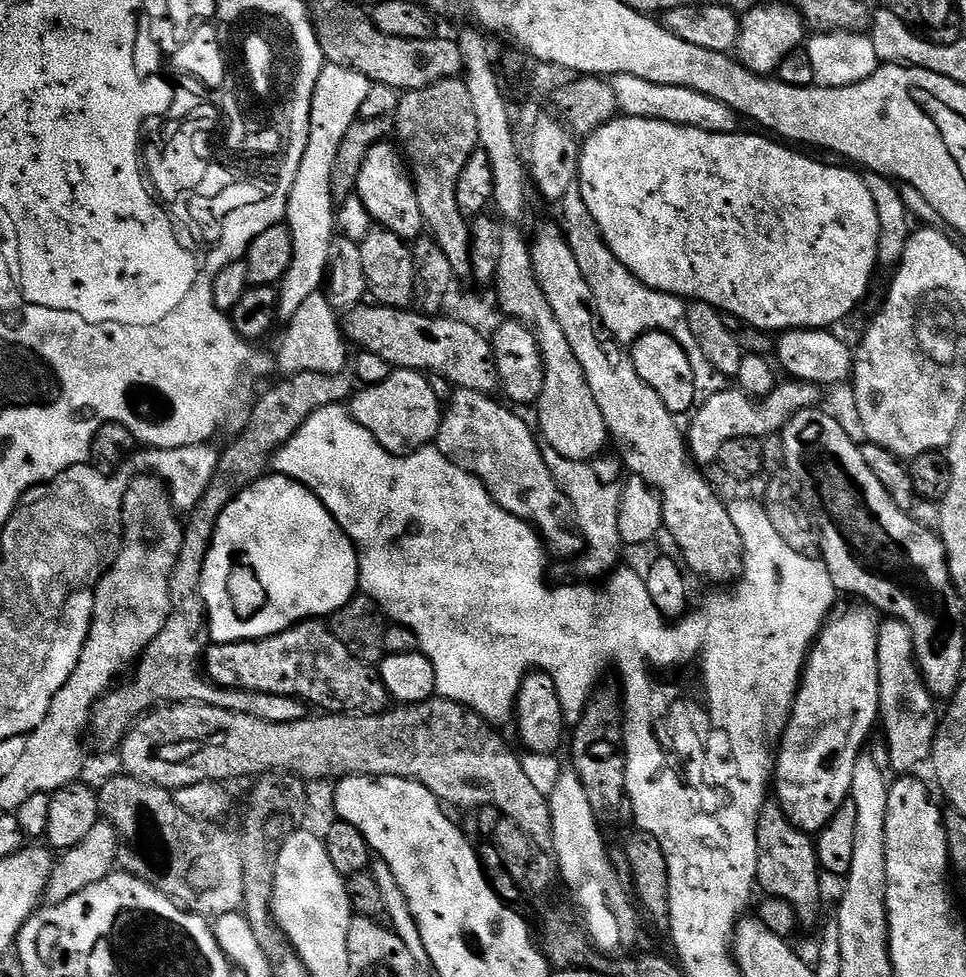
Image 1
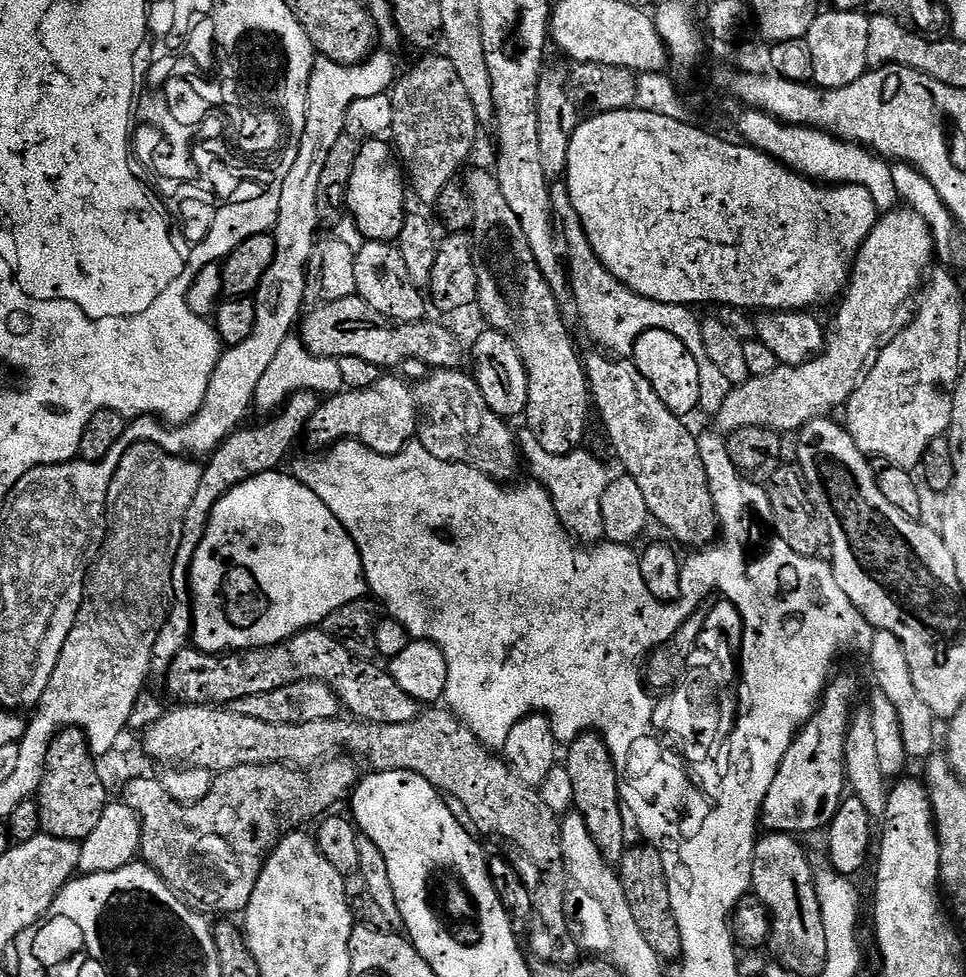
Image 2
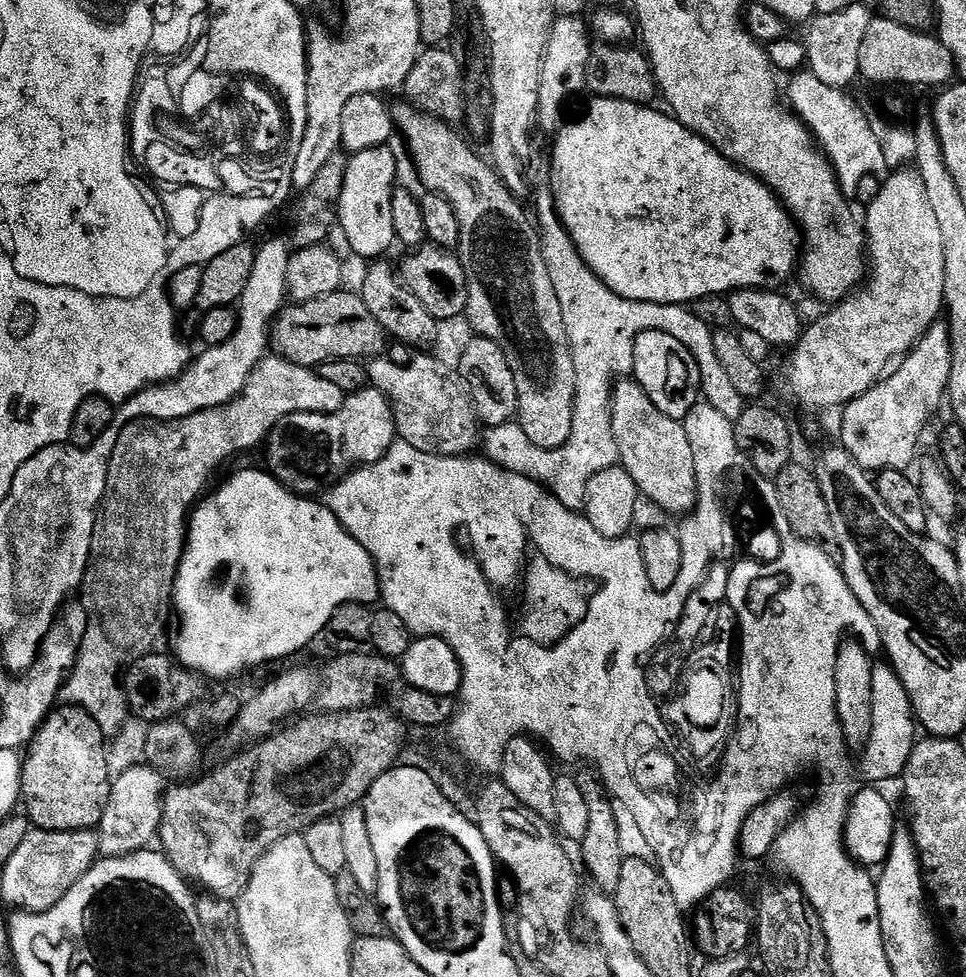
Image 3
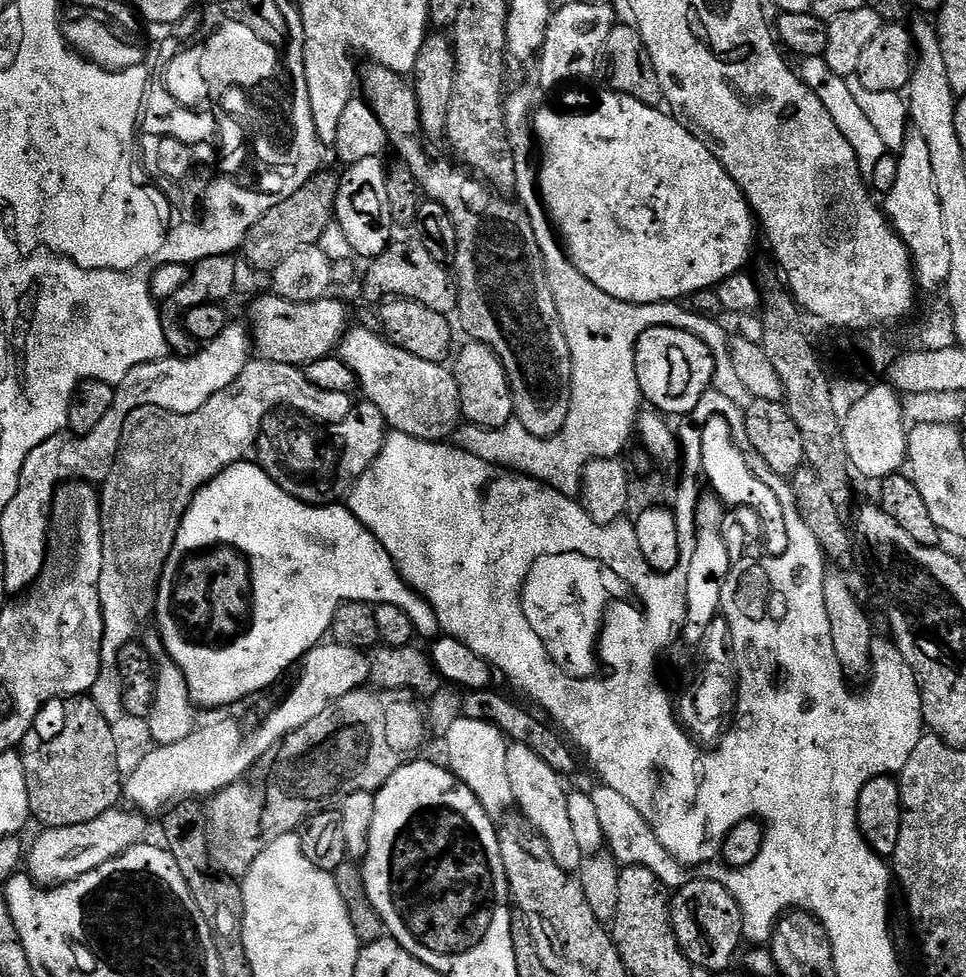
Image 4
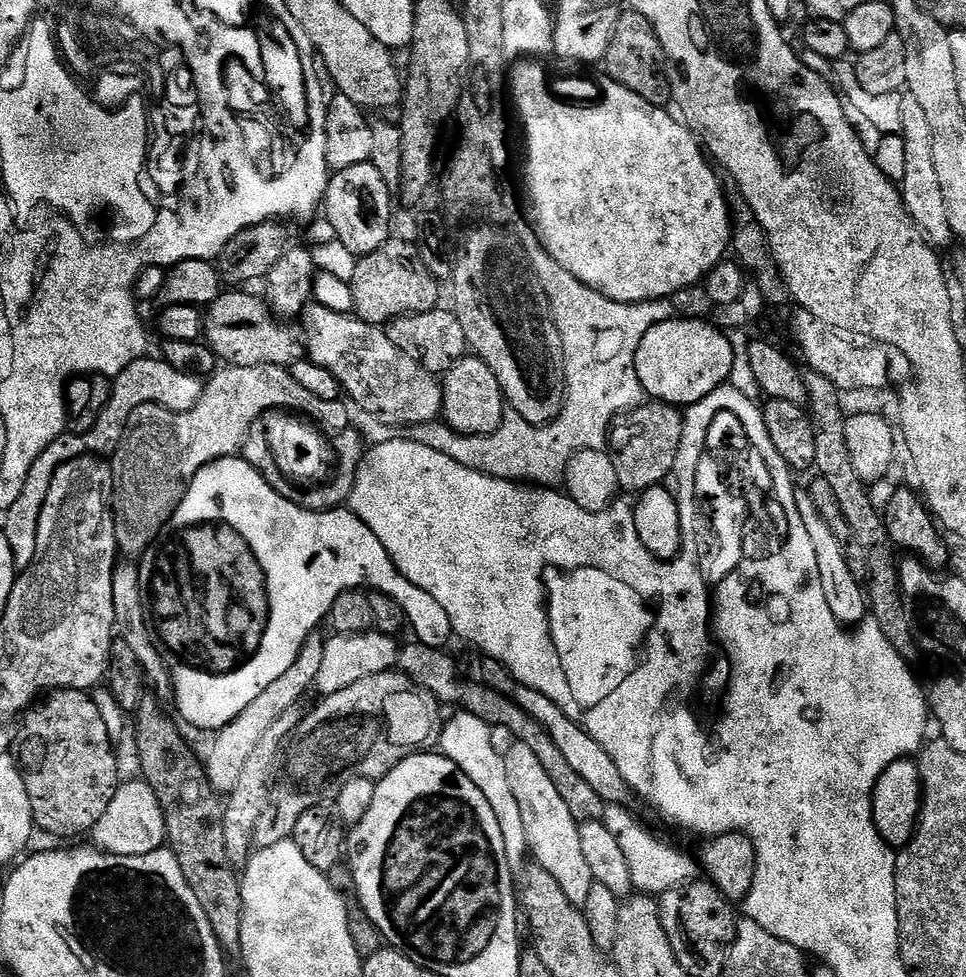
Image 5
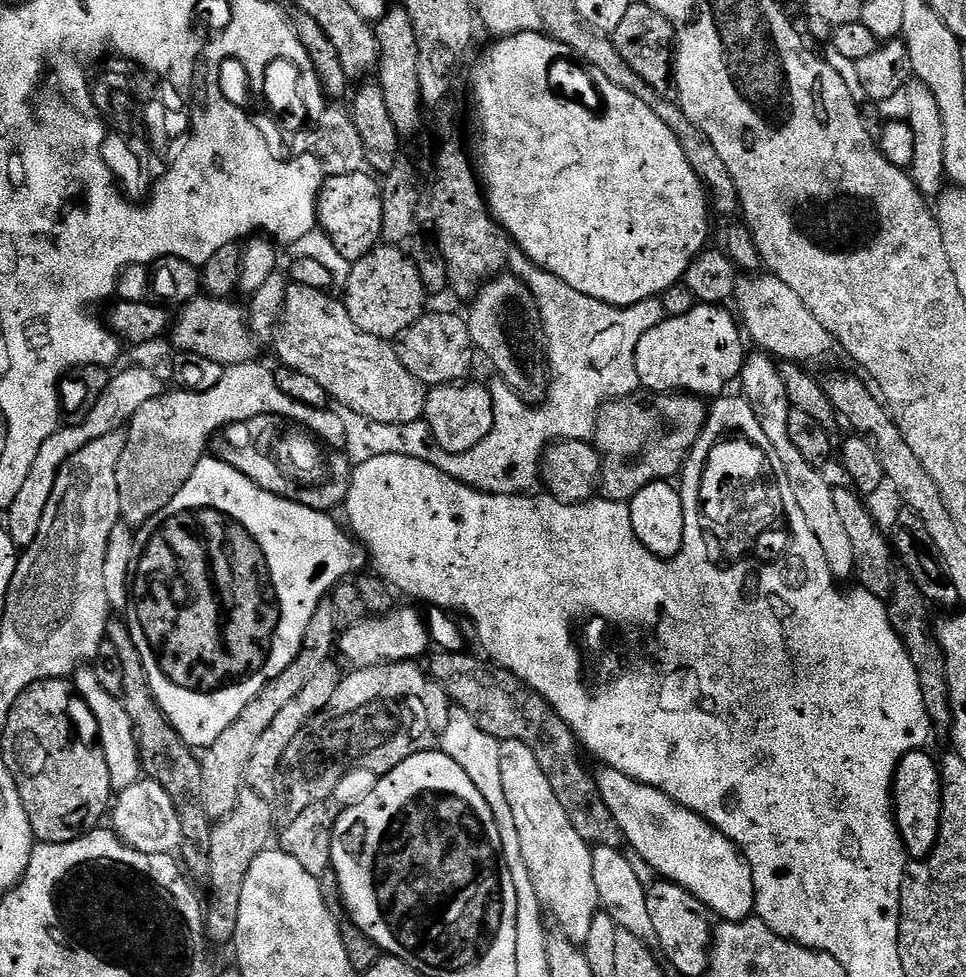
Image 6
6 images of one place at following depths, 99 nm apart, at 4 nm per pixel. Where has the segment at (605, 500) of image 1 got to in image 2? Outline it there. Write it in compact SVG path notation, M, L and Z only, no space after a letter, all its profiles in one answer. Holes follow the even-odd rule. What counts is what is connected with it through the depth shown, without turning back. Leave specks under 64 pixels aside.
M527 430L519 433L518 447L527 467L529 464L536 468L535 479L544 485L544 489L552 497L552 505L560 516L560 524L568 531L569 536L588 546L603 541L602 496L614 479L614 472L594 453L584 452L585 450L577 450L565 456L550 454L542 450L542 446L538 446L538 438L534 438L534 434Z

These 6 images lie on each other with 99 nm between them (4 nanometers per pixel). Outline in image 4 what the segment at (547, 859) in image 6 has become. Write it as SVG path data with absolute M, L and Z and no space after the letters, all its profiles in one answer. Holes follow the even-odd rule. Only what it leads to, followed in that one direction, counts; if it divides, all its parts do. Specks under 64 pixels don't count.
M513 743L508 745L506 769L507 777L510 778L512 798L518 805L519 815L532 824L538 834L542 834L554 862L558 862L562 870L579 873L586 857L572 833L570 817L566 811L568 792L566 787L564 788L565 781L554 770L550 770L550 766L546 766L546 762L542 762L542 758L534 754L534 750Z

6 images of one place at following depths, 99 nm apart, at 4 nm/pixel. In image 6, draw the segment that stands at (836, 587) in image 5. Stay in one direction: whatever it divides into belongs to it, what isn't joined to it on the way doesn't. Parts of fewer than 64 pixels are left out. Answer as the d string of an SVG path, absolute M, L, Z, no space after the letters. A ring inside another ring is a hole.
M767 354L755 355L749 355L745 359L744 369L738 377L738 384L744 387L742 395L747 400L748 405L754 410L754 414L766 434L766 438L770 438L770 446L774 446L774 454L778 454L778 462L782 462L782 470L786 470L786 482L790 482L790 499L798 502L798 510L802 510L802 515L806 518L806 526L810 526L814 538L818 538L818 546L822 546L822 554L826 554L826 562L830 566L832 575L840 582L848 579L851 581L856 570L854 550L852 549L850 538L846 534L846 526L842 526L842 518L834 507L833 485L831 483L828 484L827 478L816 469L819 467L813 461L802 458L802 453L799 452L798 446L794 446L794 442L790 442L790 434L788 433L790 405L786 394L786 386L782 386L782 378L780 377L777 361Z

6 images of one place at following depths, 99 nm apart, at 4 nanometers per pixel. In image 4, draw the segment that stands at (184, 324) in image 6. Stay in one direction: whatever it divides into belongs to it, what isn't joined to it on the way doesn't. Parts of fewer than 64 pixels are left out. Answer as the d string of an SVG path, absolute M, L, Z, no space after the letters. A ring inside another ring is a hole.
M275 294L267 295L253 306L246 319L250 344L259 359L303 366L318 362L318 358L331 356L339 349L344 333L350 327L350 312L348 316L348 308L342 301L325 298L295 304Z

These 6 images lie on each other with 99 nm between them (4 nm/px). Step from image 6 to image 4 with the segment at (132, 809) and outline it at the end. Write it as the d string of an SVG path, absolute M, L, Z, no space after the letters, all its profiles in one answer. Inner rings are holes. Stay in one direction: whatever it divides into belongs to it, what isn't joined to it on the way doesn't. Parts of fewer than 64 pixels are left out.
M117 806L106 810L106 814L98 814L98 818L82 822L78 826L41 831L41 836L30 844L26 852L27 875L31 876L33 884L45 889L82 878L82 874L98 870L98 866L110 862L116 856L124 855L128 849L141 843L145 839L144 820L145 817L141 813Z

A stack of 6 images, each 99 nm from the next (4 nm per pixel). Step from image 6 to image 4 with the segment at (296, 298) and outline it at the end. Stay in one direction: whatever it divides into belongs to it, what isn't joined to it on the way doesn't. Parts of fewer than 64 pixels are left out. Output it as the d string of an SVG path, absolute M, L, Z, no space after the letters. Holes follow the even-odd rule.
M361 326L349 327L344 333L338 355L356 375L359 391L364 391L363 399L382 410L385 425L392 432L433 442L455 437L462 424L462 413L456 373L451 367L414 358L414 354L389 344L383 335Z

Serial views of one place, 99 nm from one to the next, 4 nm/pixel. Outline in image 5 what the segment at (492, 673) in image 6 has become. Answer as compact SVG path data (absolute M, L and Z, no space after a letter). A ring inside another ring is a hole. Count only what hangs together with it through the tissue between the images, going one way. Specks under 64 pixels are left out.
M419 642L404 644L400 650L400 659L398 661L399 671L411 678L429 697L437 696L444 704L460 704L463 711L469 712L482 719L493 729L505 728L508 732L516 735L515 739L519 743L530 746L534 754L538 754L538 762L542 762L542 770L550 774L550 782L554 782L554 787L558 794L566 801L566 807L570 809L570 814L580 823L585 824L591 820L603 820L604 809L606 807L604 800L582 778L582 774L576 773L568 763L566 758L558 751L558 746L550 738L548 729L543 724L534 722L526 710L517 706L509 696L498 694L492 688L486 688L482 684L473 682L471 679L460 677L460 672L456 669L456 664L447 655L449 654L442 648L431 648Z

